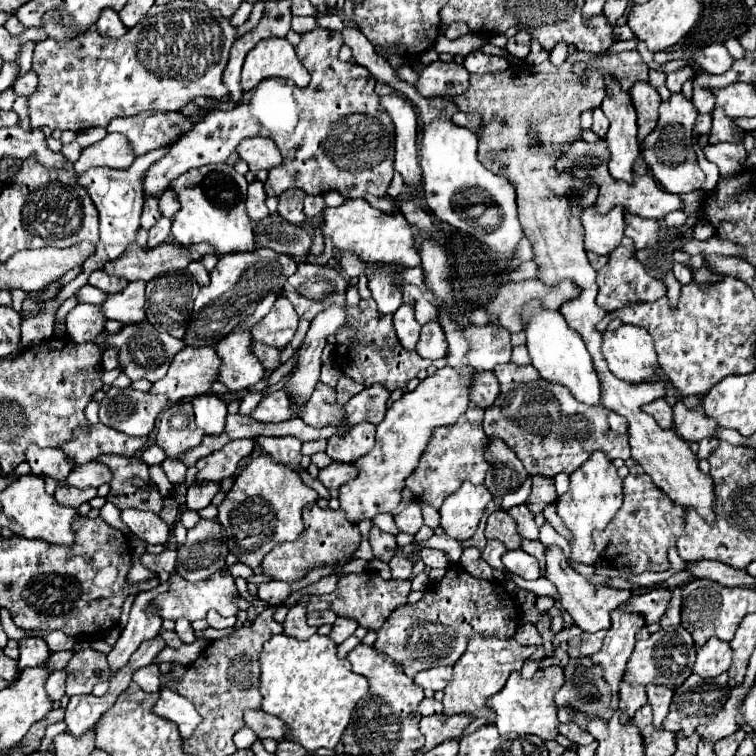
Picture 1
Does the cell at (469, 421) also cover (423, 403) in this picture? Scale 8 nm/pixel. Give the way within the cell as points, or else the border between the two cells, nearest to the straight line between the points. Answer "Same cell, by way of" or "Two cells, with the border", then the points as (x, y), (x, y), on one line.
Two cells, with the border (405, 482), (406, 478), (418, 466), (433, 431), (437, 427), (452, 425), (454, 422), (457, 422), (458, 418), (468, 409), (469, 403), (471, 403)

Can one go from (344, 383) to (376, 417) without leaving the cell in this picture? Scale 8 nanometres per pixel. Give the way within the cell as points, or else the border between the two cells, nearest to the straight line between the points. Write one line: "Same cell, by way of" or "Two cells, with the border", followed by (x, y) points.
Two cells, with the border (343, 405), (346, 405), (356, 394), (362, 392), (362, 390), (364, 390), (366, 386)

